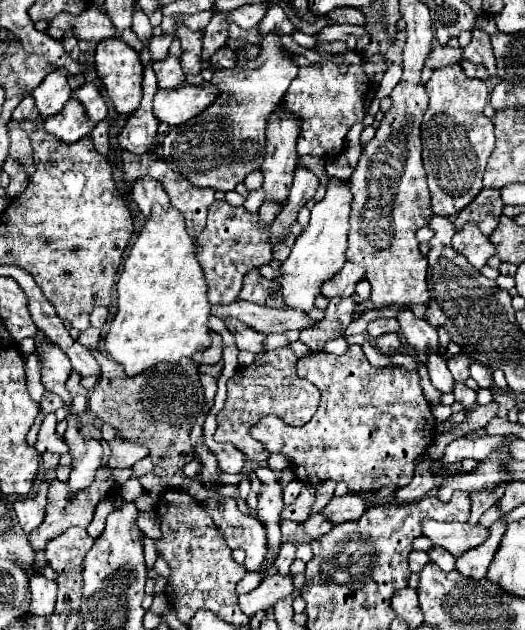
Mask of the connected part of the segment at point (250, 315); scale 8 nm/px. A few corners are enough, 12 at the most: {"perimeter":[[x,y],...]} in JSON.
{"perimeter":[[248,301],[212,305],[218,319],[238,319],[270,333],[302,331],[314,321],[298,309]]}

